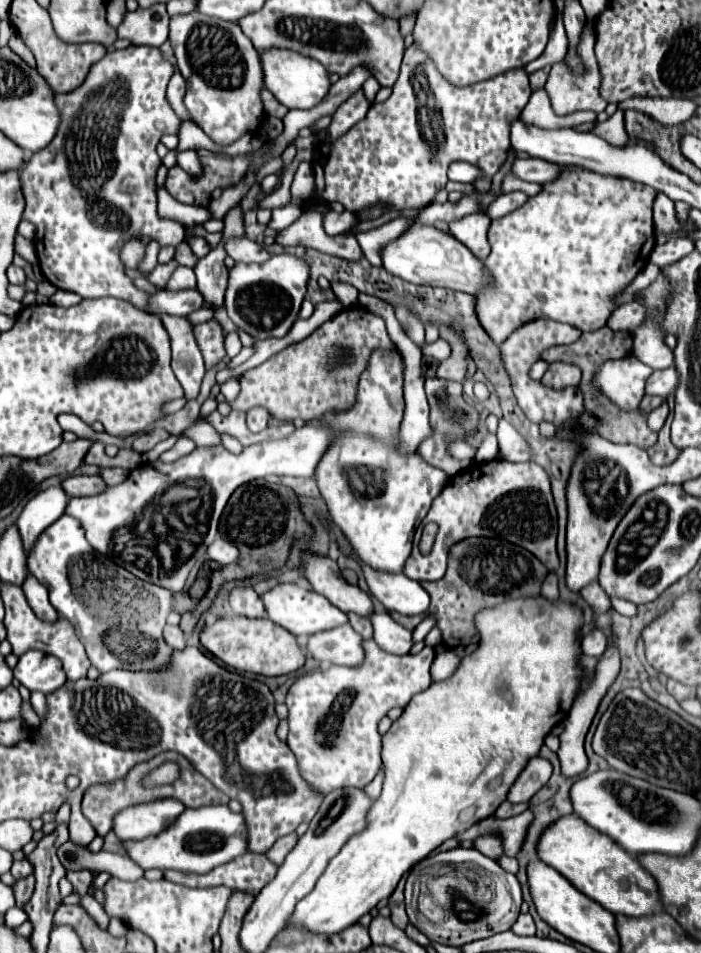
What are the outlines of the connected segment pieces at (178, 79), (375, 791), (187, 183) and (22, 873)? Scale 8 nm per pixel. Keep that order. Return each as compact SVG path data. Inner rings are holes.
M176 69L170 83L168 83L168 89L166 89L166 99L170 103L170 107L174 109L174 113L180 117L180 119L190 119L184 103L182 103L182 97L186 93L186 81L184 77L180 75L180 71Z
M380 767L378 775L374 777L374 781L372 781L370 785L364 787L364 791L366 791L370 797L374 797L374 799L378 799L378 795L380 795L380 789L382 789L382 777L384 777L384 767Z
M198 151L198 155L202 163L200 175L190 175L180 165L174 165L166 177L168 193L186 205L208 205L210 193L216 187L236 185L248 167L248 159L242 155L234 159L220 159L210 151Z
M26 857L12 863L12 875L14 875L16 879L26 877L26 875L30 875L30 873L32 873L32 865L30 865L30 861L28 861Z

